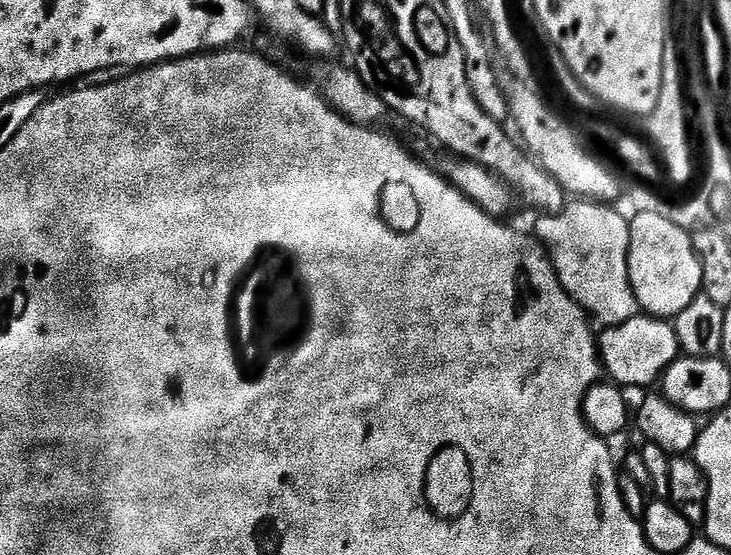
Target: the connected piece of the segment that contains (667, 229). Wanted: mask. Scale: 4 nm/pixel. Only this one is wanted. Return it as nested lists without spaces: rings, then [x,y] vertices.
[[[640,213],[631,220],[630,242],[628,254],[628,268],[630,286],[637,296],[639,307],[647,315],[661,318],[675,318],[694,302],[696,296],[701,295],[704,283],[702,282],[702,266],[692,245],[691,235],[681,225],[676,224],[671,216],[663,217],[660,213]]]

